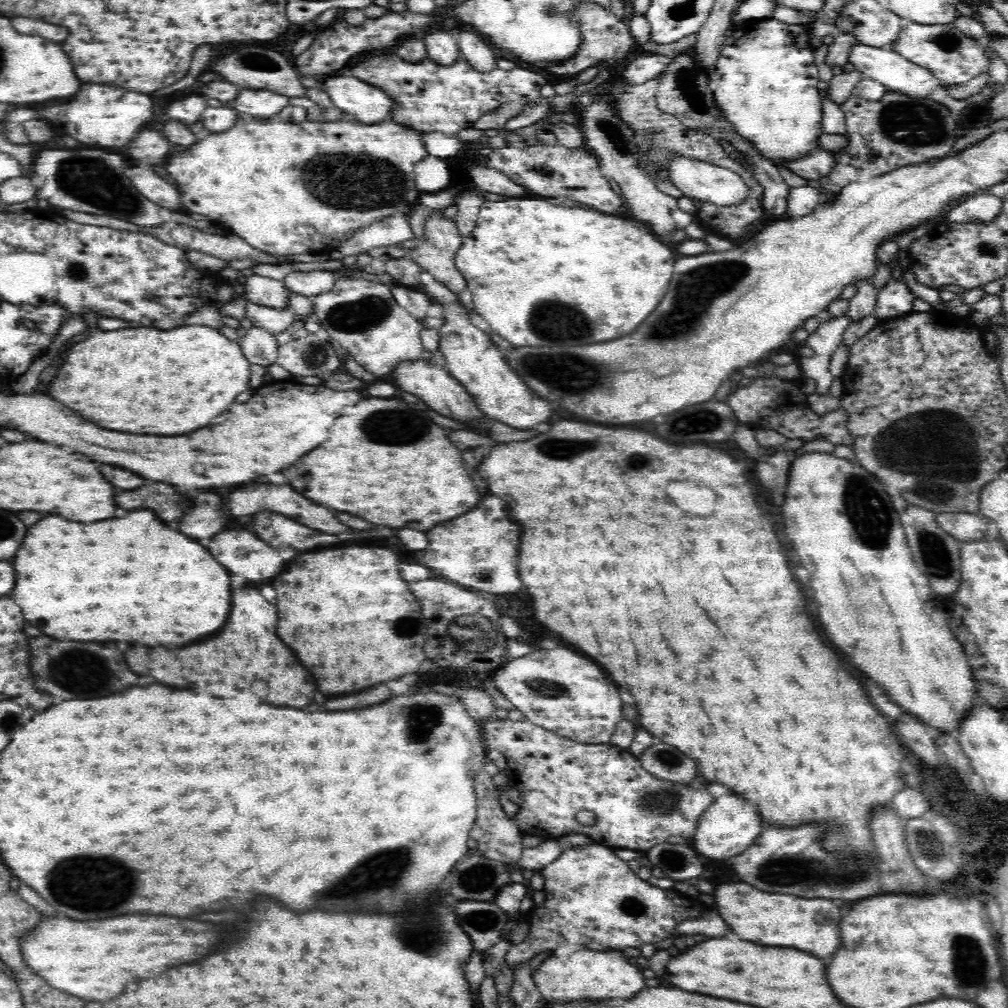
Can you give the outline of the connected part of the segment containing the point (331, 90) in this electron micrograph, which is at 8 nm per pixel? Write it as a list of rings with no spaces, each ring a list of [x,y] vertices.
[[[336,74],[323,79],[321,83],[326,86],[326,92],[330,95],[330,99],[332,99],[334,106],[340,108],[344,112],[346,118],[362,124],[374,124],[383,121],[384,118],[392,112],[392,108],[394,108],[394,104],[396,104],[396,101],[394,101],[387,92],[372,87],[352,76],[341,76],[340,74]]]

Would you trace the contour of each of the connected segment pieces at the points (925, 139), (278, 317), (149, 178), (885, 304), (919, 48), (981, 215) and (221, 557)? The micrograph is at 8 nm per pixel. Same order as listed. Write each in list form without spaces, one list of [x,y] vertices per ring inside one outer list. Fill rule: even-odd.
[[[892,90],[880,100],[865,100],[857,95],[852,95],[840,107],[844,111],[846,119],[846,132],[848,138],[847,145],[838,153],[834,153],[834,160],[837,163],[830,174],[822,176],[819,189],[829,197],[838,194],[844,186],[853,182],[867,182],[871,178],[886,174],[896,168],[908,166],[908,164],[924,164],[930,158],[946,156],[956,140],[956,128],[954,128],[954,118],[950,116],[950,110],[938,102],[929,98],[914,98],[906,94]]]
[[[247,302],[245,305],[246,324],[267,330],[274,335],[286,332],[292,327],[296,320],[293,314],[290,308],[272,308],[253,302]]]
[[[132,168],[130,174],[132,174],[132,184],[148,200],[164,208],[174,208],[174,210],[180,206],[178,190],[172,184],[168,184],[164,178],[160,178],[158,174],[154,174],[152,170]]]
[[[891,278],[878,290],[877,304],[873,315],[879,320],[900,318],[913,312],[912,307],[916,297],[906,283]]]
[[[910,21],[900,32],[896,43],[886,47],[886,49],[904,56],[904,59],[910,60],[914,64],[927,68],[928,71],[932,71],[933,76],[941,84],[952,86],[965,84],[972,78],[989,72],[992,59],[988,55],[988,47],[966,37],[962,34],[962,31],[956,28],[954,22],[947,24],[917,24]]]
[[[989,193],[976,194],[972,198],[967,197],[962,204],[952,208],[946,215],[946,221],[950,223],[964,222],[992,222],[1002,210],[1002,199]]]
[[[228,530],[222,534],[216,534],[210,544],[208,544],[210,554],[232,574],[242,576],[250,582],[266,582],[276,578],[284,568],[284,560],[278,556],[278,552],[268,546],[260,537],[256,538],[254,534],[246,532],[246,530]]]

